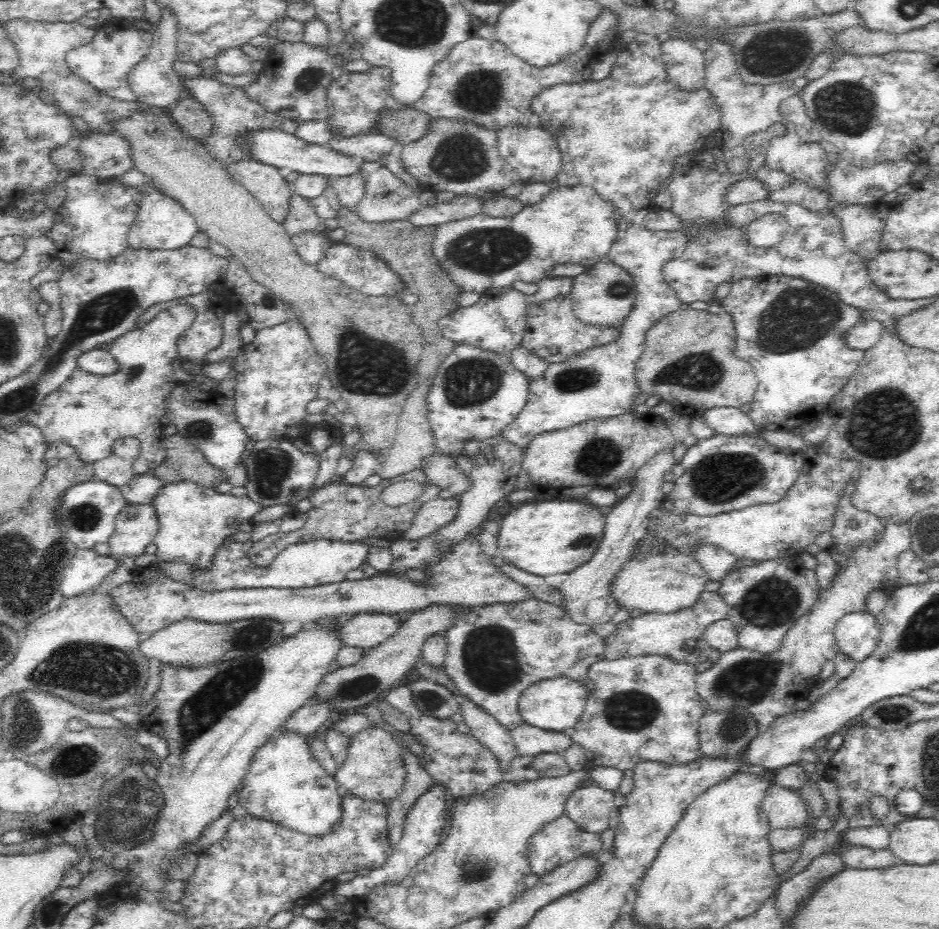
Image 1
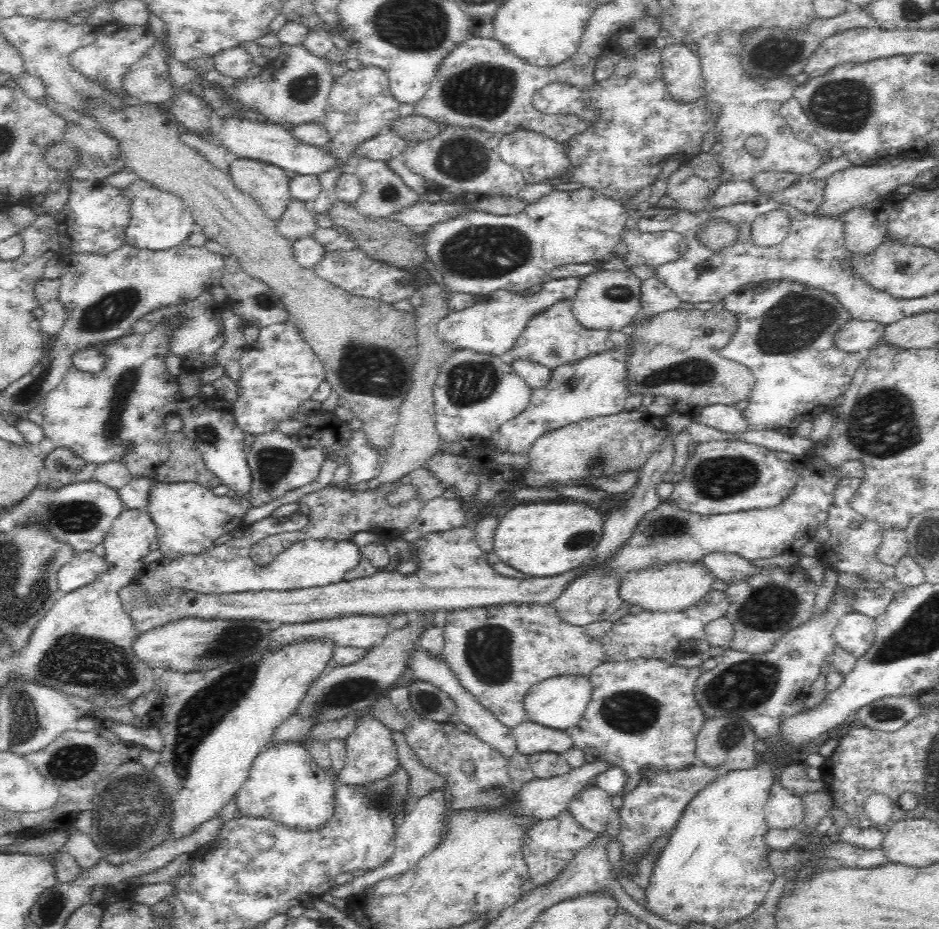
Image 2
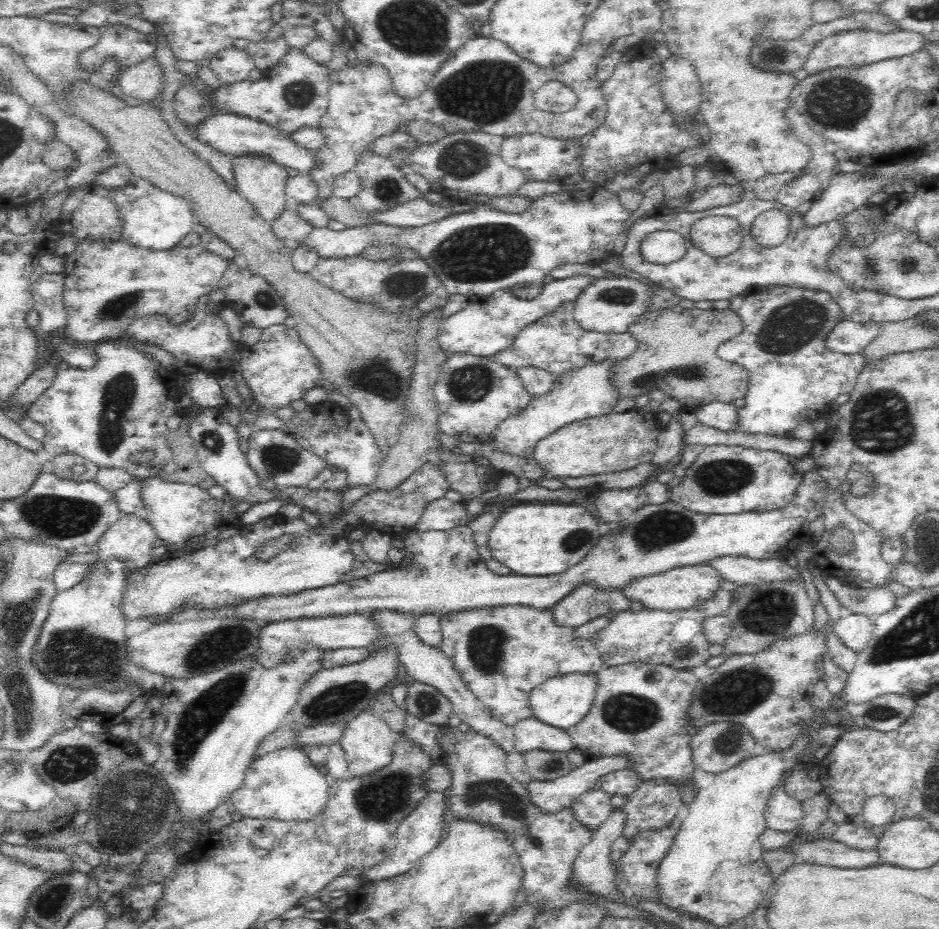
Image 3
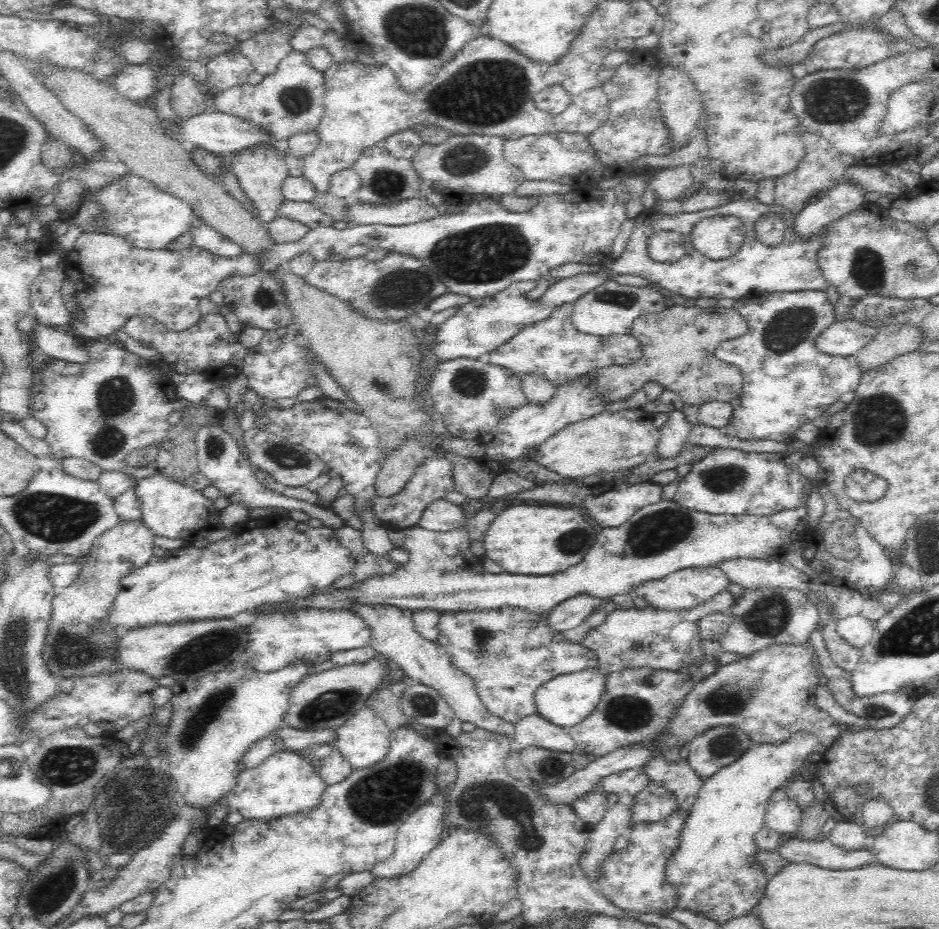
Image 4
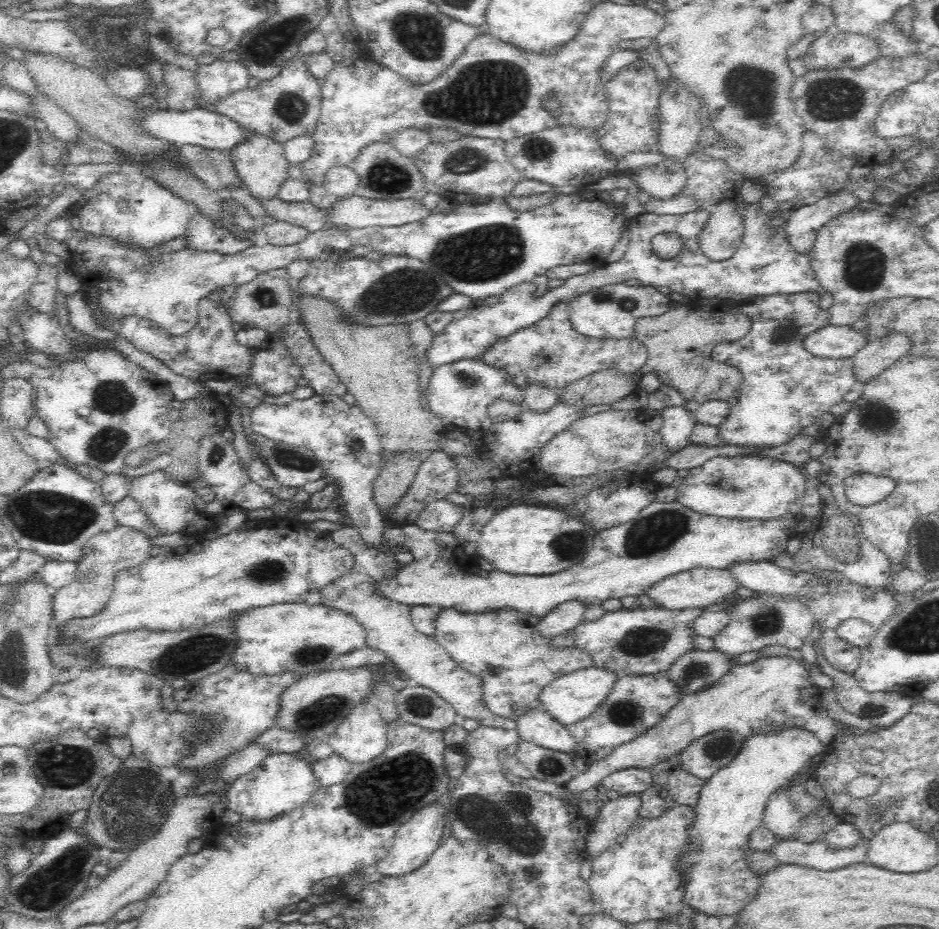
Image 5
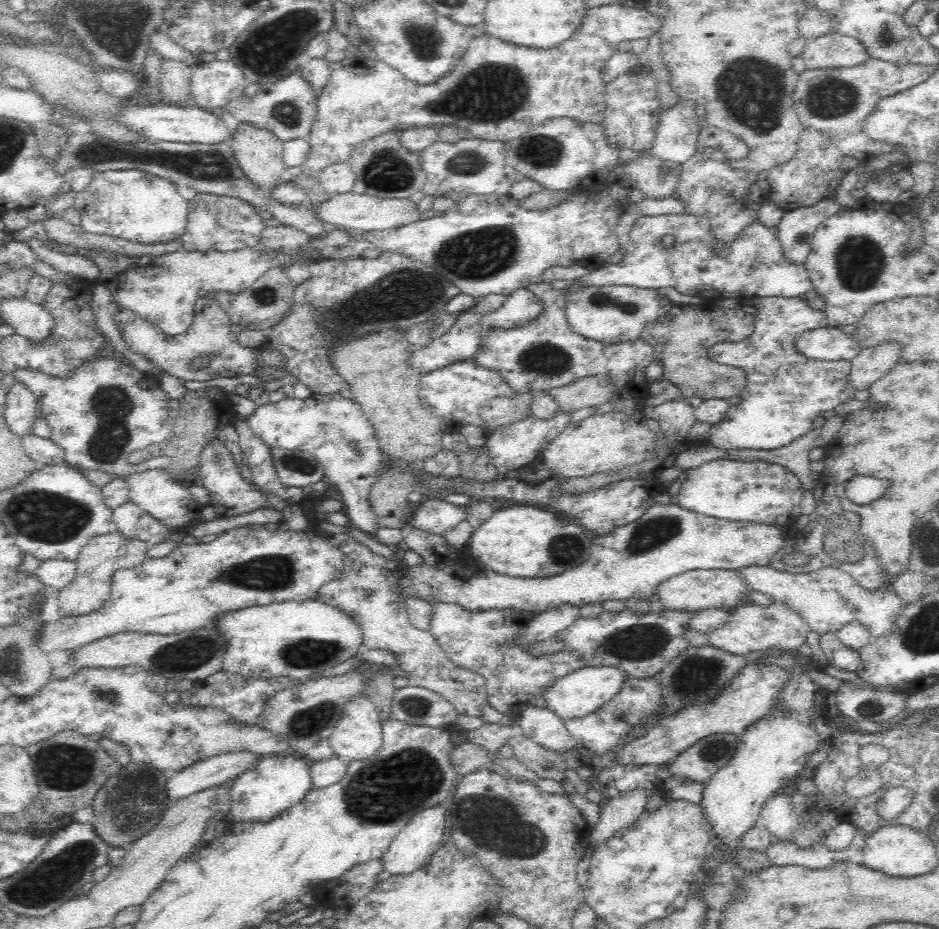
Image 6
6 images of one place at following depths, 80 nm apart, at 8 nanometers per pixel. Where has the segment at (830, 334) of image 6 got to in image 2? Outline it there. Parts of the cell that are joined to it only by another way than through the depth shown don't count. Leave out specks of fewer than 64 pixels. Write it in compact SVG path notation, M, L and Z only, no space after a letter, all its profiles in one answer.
M850 320L837 331L833 341L835 348L854 353L867 353L879 344L885 325L873 321Z

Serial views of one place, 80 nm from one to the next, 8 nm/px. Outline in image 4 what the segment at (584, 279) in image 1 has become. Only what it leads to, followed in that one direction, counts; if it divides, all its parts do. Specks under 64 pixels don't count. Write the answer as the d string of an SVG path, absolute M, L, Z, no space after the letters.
M607 280L602 286L588 291L572 302L572 323L576 331L598 338L630 335L634 322L647 314L658 314L668 308L666 296L651 287L631 287Z

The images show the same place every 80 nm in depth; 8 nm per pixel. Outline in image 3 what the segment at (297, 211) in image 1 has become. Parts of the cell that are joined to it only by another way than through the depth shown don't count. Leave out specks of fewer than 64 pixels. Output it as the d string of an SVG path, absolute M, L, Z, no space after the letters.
M288 204L280 213L280 216L272 221L271 229L276 238L286 242L286 244L291 244L303 242L313 228L306 219L302 219L296 213L296 209Z

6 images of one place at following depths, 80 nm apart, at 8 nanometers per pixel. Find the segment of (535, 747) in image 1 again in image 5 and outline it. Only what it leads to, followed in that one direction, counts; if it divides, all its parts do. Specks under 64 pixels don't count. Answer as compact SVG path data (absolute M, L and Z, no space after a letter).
M543 708L528 710L517 721L519 738L543 746L548 750L574 752L577 744L568 729Z

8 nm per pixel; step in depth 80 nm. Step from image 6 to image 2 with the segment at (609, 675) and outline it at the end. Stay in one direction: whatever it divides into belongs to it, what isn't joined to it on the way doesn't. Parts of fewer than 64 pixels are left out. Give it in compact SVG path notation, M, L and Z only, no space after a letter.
M574 674L549 678L544 682L535 684L524 698L524 708L527 718L542 726L556 730L566 731L575 727L586 712L591 699L593 686L589 676L576 676Z

